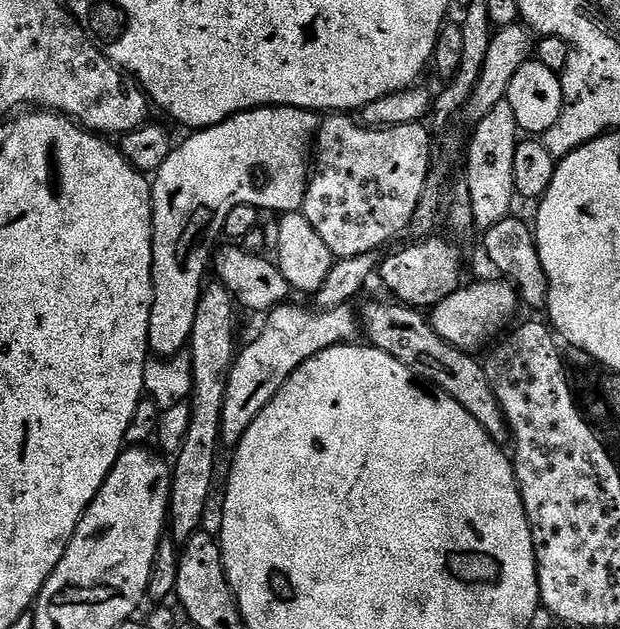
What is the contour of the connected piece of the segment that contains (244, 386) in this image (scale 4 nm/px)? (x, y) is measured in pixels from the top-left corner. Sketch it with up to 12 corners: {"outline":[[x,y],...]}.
{"outline":[[283,304],[237,351],[221,445],[237,447],[300,368],[359,337],[350,306]]}

